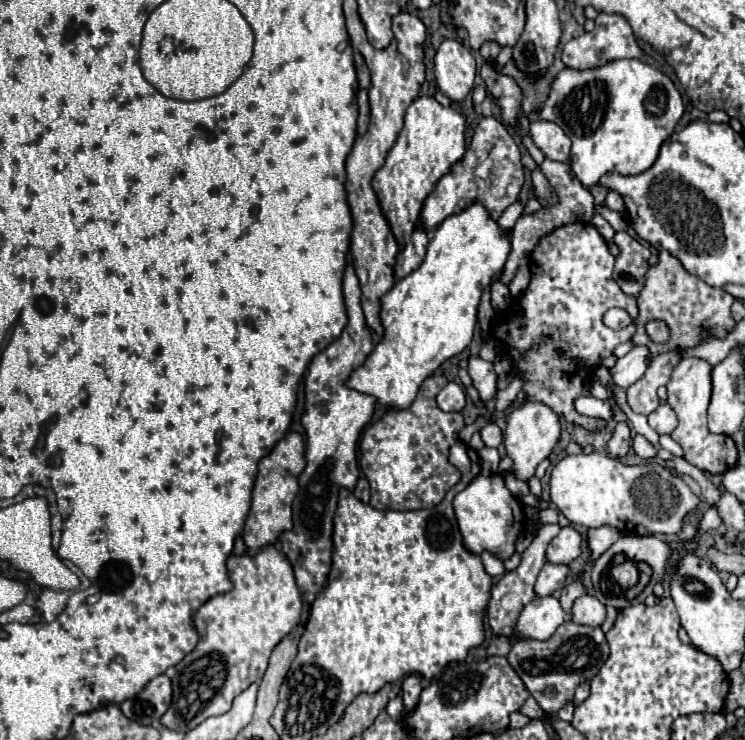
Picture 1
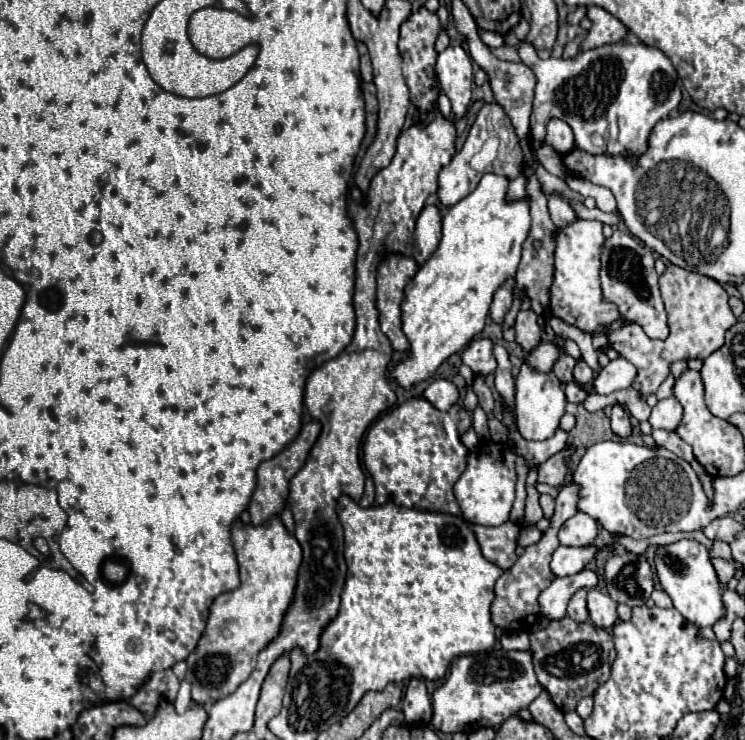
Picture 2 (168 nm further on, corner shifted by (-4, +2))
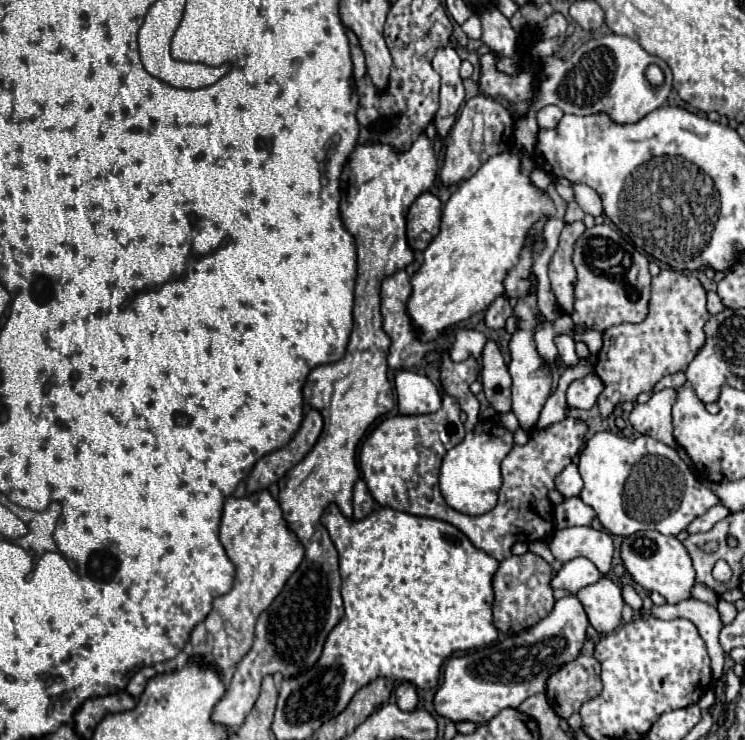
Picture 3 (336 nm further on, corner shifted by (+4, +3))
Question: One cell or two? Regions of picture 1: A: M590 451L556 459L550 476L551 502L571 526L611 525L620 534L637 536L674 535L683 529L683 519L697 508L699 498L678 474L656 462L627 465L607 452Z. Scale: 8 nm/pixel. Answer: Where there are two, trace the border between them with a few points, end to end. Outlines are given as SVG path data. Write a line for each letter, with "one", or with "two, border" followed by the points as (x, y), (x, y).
A: one

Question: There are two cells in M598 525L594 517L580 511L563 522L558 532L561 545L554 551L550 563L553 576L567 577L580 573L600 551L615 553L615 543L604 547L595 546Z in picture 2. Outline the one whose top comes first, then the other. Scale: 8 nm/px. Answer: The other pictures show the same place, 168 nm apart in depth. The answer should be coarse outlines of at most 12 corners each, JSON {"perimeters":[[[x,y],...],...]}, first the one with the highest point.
{"perimeters":[[[577,511],[558,532],[561,545],[587,547],[598,535],[598,521]],[[615,543],[587,547],[558,545],[550,563],[553,576],[580,573],[600,551]]]}

